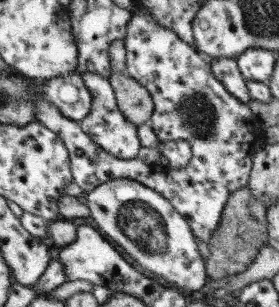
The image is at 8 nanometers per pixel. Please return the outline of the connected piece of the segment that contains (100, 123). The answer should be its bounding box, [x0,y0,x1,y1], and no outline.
[79,72,141,158]

